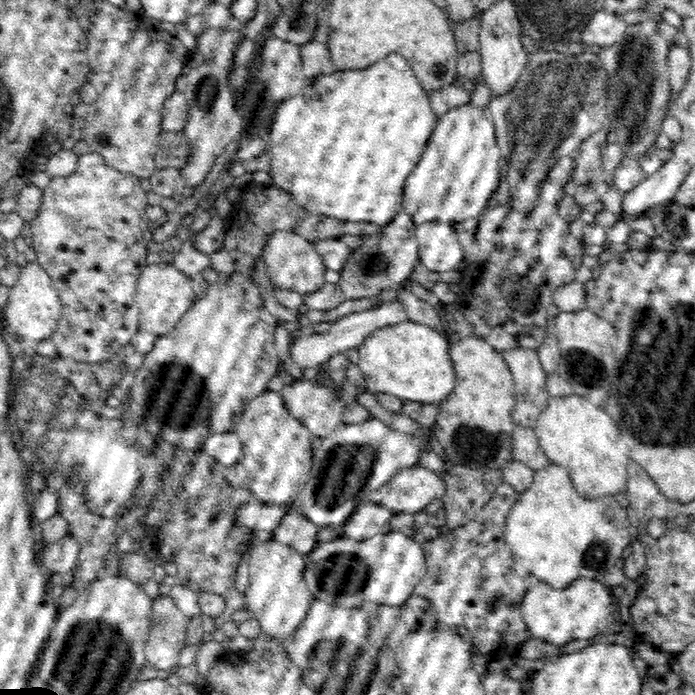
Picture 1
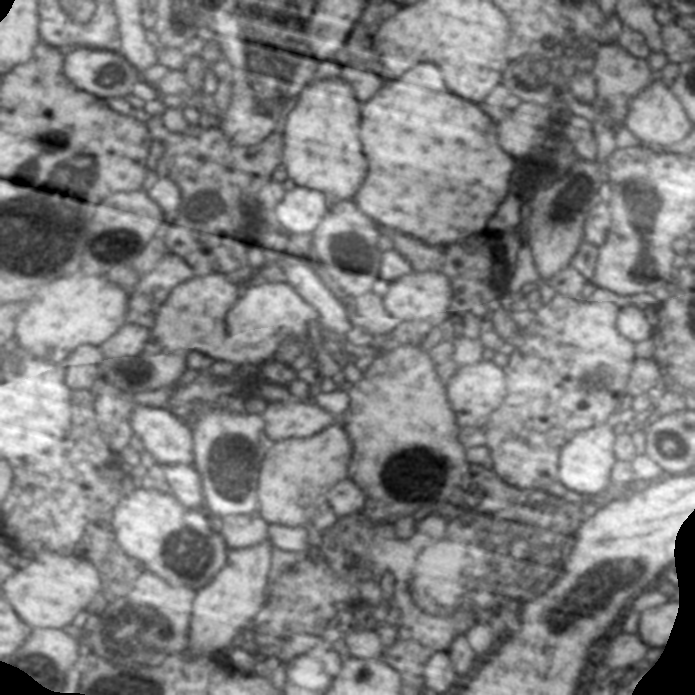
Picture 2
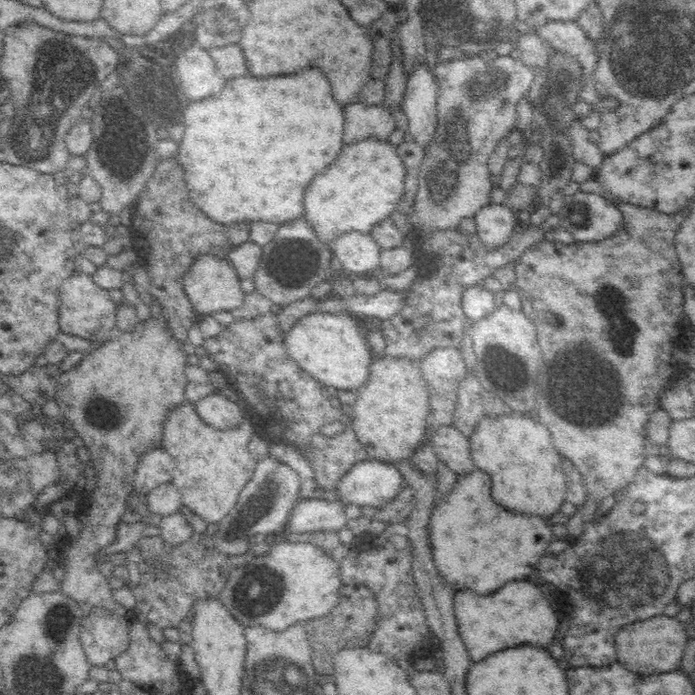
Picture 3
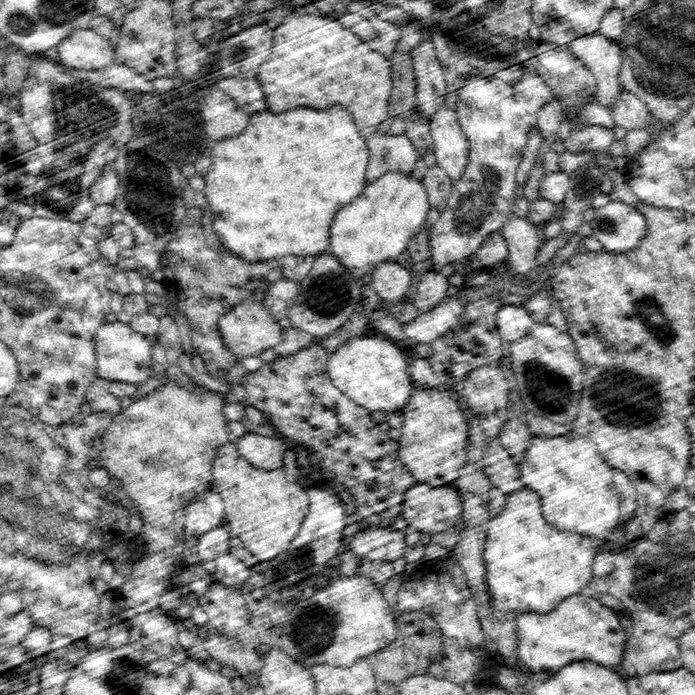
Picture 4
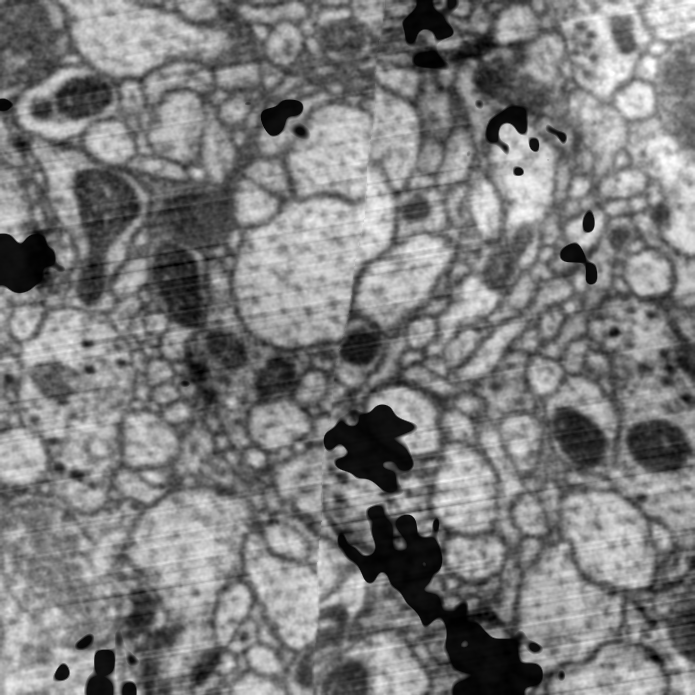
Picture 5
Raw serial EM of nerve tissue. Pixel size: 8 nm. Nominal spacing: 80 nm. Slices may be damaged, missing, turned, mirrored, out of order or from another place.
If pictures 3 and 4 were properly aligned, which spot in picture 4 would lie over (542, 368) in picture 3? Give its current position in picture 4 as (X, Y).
(586, 379)

